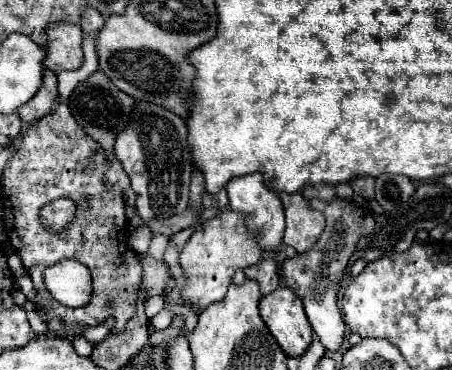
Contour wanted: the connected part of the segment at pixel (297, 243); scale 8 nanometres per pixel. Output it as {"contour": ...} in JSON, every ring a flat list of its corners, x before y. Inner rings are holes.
{"contour":[[280,192,282,206,286,210,286,246,292,246,298,254,316,244,324,230,324,214,308,206,302,194]]}

